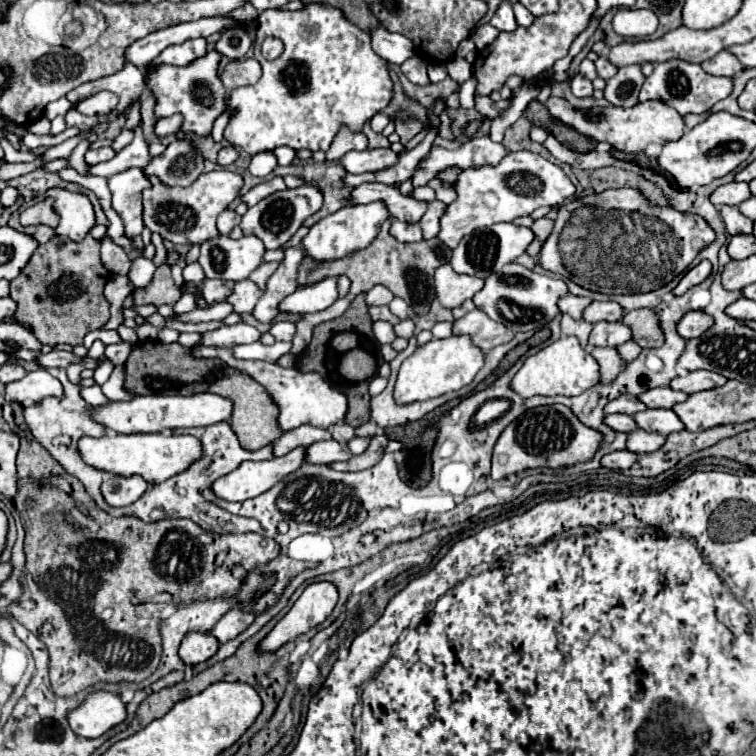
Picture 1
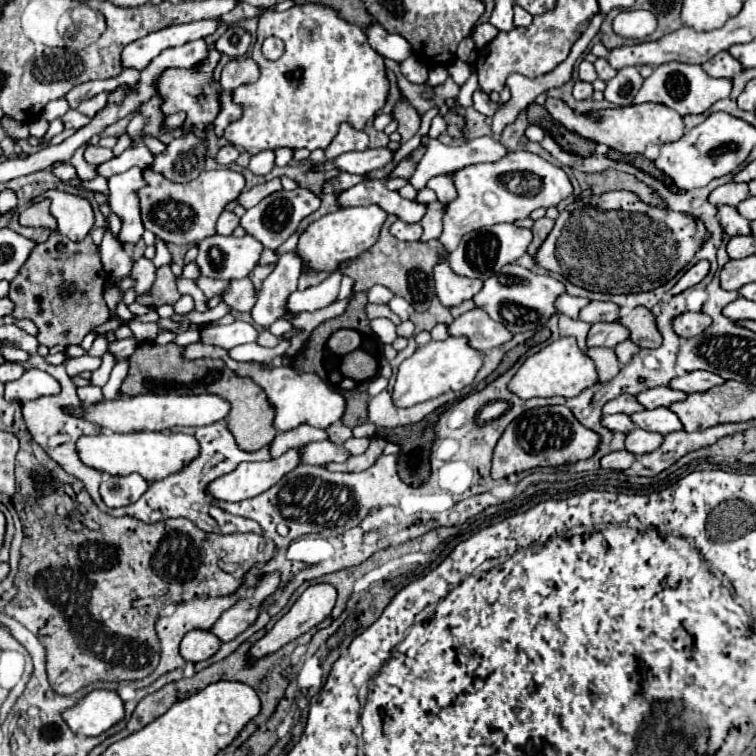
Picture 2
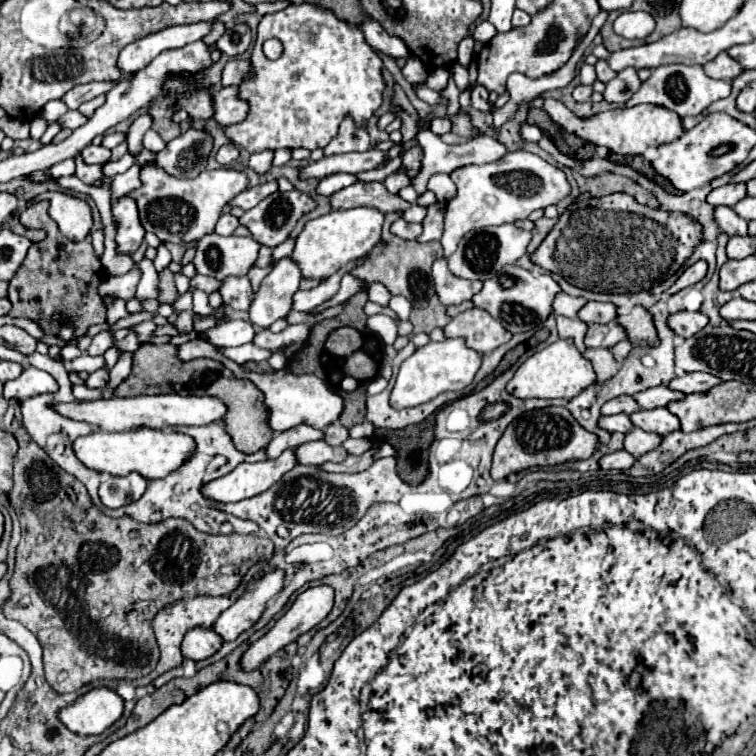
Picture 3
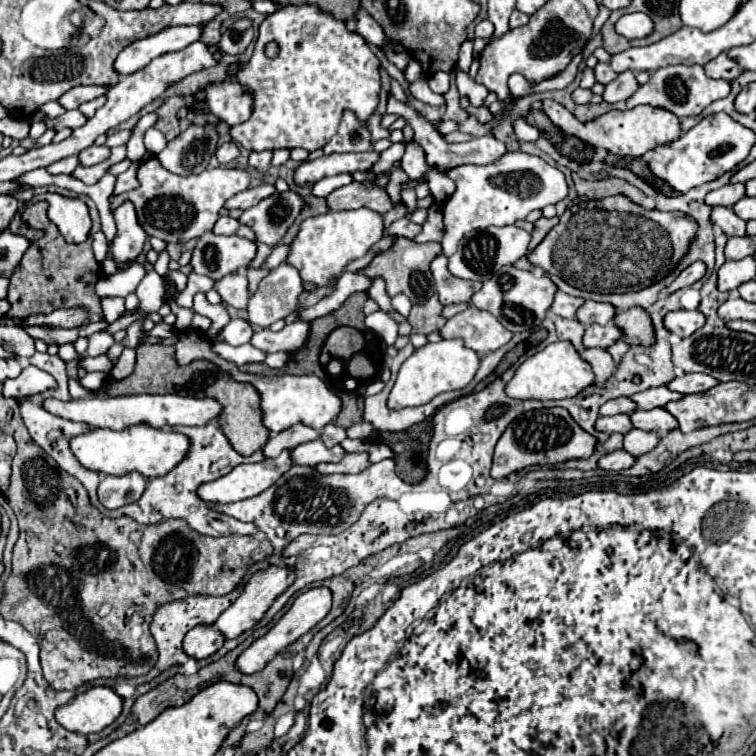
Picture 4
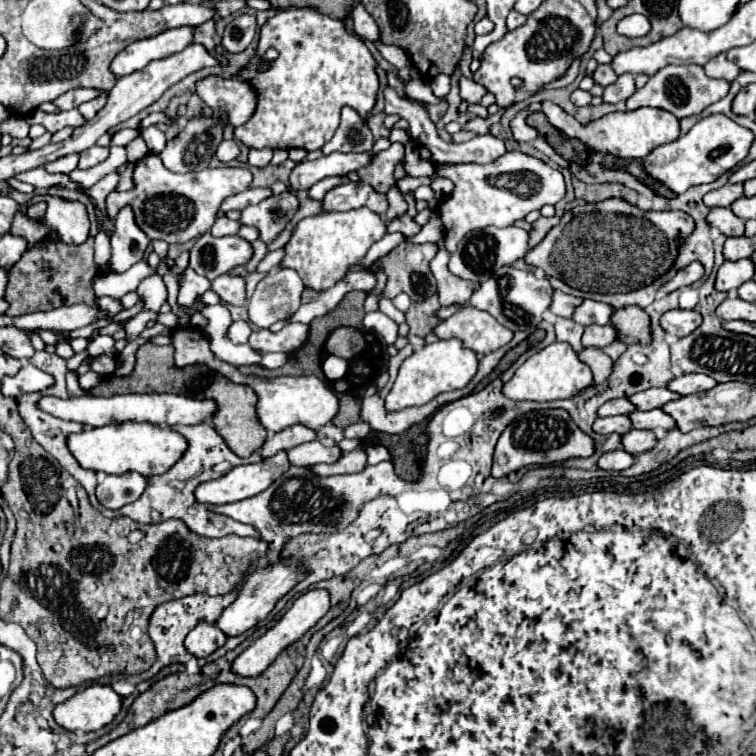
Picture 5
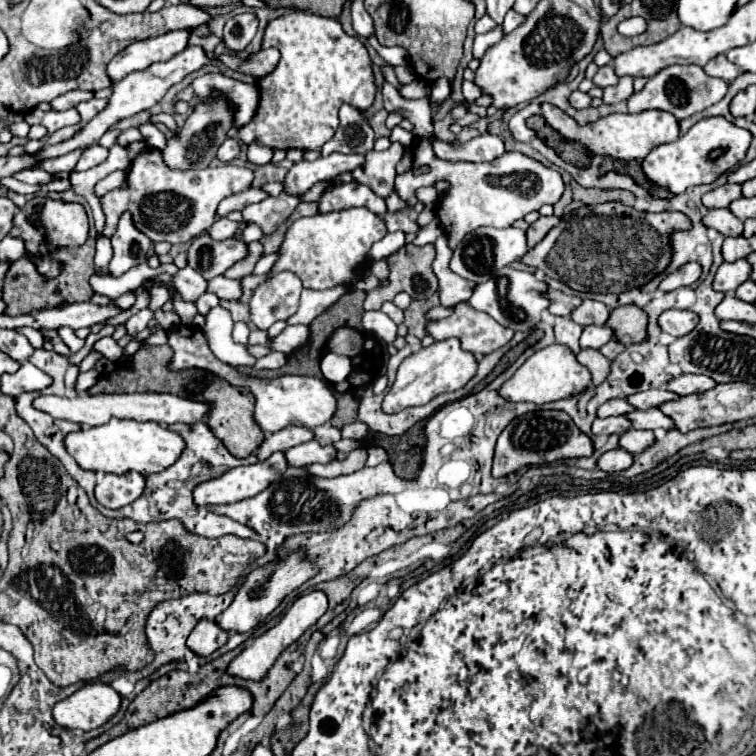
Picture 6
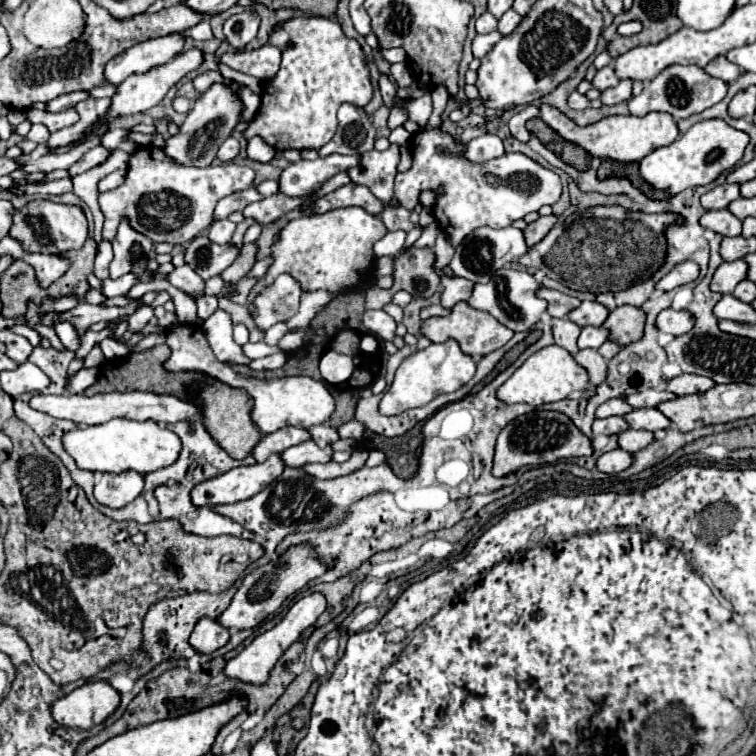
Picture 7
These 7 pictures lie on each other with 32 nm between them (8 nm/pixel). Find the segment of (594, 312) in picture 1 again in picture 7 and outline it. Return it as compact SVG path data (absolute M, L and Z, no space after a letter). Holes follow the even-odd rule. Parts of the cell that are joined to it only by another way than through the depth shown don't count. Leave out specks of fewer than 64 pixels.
M584 300L576 310L572 310L568 314L568 318L578 324L578 326L602 326L606 316L608 316L608 308L600 302L590 302L590 300Z

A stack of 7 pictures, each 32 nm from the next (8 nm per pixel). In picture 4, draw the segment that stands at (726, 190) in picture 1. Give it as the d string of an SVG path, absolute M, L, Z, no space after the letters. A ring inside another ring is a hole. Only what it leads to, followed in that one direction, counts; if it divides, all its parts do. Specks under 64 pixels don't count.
M726 184L718 190L712 190L706 196L706 204L710 204L710 206L734 206L744 196L746 196L744 184Z

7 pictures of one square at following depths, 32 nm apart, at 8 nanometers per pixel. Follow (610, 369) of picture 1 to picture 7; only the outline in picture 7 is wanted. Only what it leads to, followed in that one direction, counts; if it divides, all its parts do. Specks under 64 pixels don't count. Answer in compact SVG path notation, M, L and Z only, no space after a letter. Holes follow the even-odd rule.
M580 350L574 360L584 366L590 374L590 384L598 386L602 384L602 380L606 380L606 372L608 372L608 360L604 356L600 356L596 350Z

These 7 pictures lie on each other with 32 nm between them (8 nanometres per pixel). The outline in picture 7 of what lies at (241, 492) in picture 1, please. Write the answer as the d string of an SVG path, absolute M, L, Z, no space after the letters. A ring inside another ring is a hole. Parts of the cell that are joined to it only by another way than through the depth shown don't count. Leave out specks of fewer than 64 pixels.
M272 454L262 464L232 468L216 478L204 480L192 490L194 506L212 506L212 504L232 504L246 498L252 498L260 490L264 490L270 482L274 482L286 464L280 454Z

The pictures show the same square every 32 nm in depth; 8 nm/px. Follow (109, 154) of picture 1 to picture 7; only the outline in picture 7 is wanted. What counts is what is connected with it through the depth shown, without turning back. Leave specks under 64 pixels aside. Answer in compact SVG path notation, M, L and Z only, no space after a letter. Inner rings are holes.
M96 146L96 148L88 150L88 152L68 170L68 174L74 176L74 174L80 174L80 172L86 172L86 170L102 164L106 158L108 158L108 150L106 150L104 146Z

